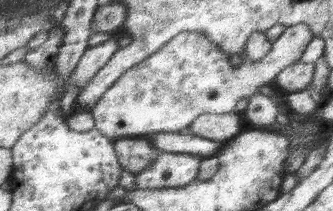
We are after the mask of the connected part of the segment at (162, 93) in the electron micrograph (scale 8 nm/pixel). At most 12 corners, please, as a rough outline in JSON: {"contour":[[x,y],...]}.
{"contour":[[285,26],[262,59],[181,33],[93,111],[118,140],[232,113],[300,60]]}

